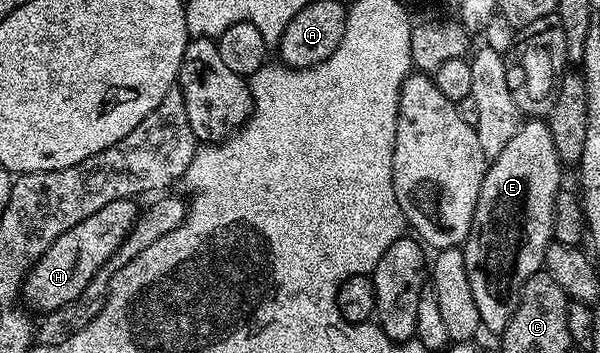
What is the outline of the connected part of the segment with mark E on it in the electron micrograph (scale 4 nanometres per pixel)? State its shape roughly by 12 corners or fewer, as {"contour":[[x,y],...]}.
{"contour":[[525,121],[489,161],[462,244],[502,332],[554,242],[562,163]]}

